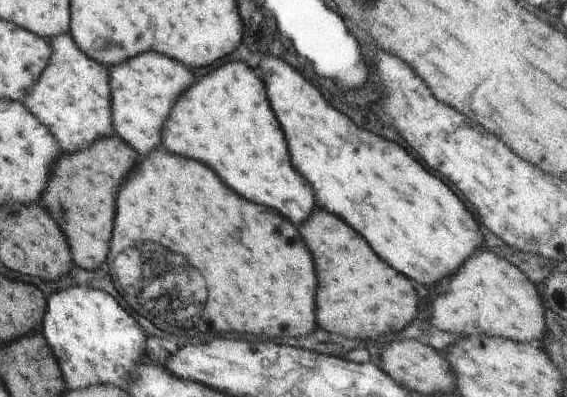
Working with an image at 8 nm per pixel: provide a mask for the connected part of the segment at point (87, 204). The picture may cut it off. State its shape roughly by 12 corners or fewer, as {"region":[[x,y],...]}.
{"region":[[118,135],[53,162],[42,205],[76,265],[105,267],[138,165]]}

